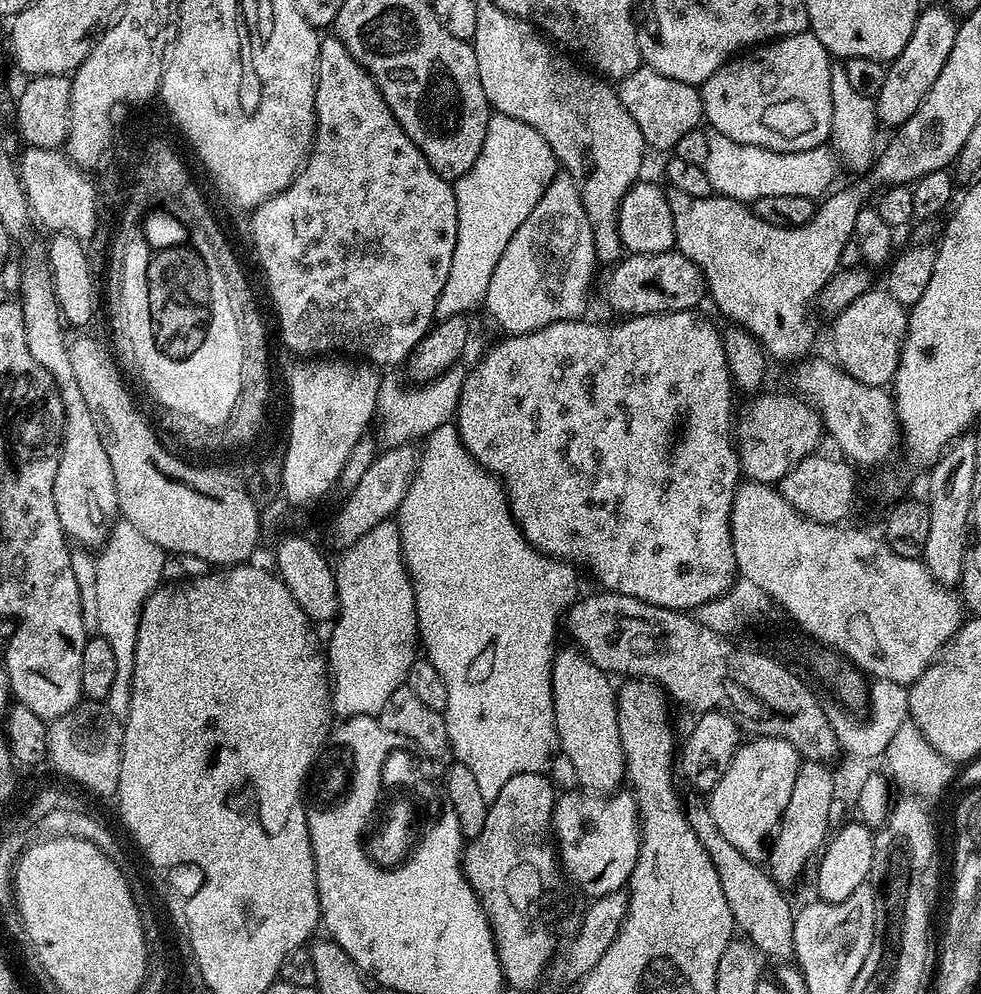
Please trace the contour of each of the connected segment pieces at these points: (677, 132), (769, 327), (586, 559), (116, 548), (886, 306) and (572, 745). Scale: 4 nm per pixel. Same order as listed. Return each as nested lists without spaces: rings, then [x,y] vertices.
[[[647,66],[635,68],[629,76],[619,81],[618,91],[622,106],[626,106],[638,130],[642,130],[642,138],[649,149],[657,148],[660,152],[667,148],[668,151],[675,149],[678,138],[697,131],[704,120],[704,107],[697,85],[666,78]]]
[[[844,188],[841,192],[834,192],[819,201],[809,224],[797,228],[770,226],[770,222],[758,218],[747,203],[731,200],[729,196],[716,194],[711,199],[692,200],[690,194],[668,192],[670,214],[674,214],[675,251],[690,258],[690,262],[700,268],[707,295],[710,300],[712,296],[717,310],[735,327],[746,329],[773,361],[799,362],[811,353],[808,351],[816,340],[816,324],[812,321],[816,298],[822,286],[826,286],[826,282],[840,268],[842,246],[853,239],[858,214],[866,206],[864,192],[860,188]]]
[[[695,311],[691,312],[660,312],[657,316],[633,316],[621,319],[621,324],[591,324],[588,318],[579,320],[563,320],[554,322],[550,326],[542,326],[533,332],[527,332],[521,336],[505,335],[504,340],[500,340],[480,361],[476,364],[476,369],[467,377],[463,377],[461,386],[460,404],[454,417],[457,432],[460,433],[460,441],[466,446],[466,450],[474,457],[477,464],[481,464],[488,472],[492,473],[501,484],[508,498],[508,509],[512,512],[512,517],[520,527],[520,532],[528,539],[528,543],[533,548],[543,552],[546,556],[553,556],[555,560],[563,560],[581,569],[589,568],[592,576],[597,580],[601,589],[626,594],[630,598],[638,598],[642,602],[650,602],[654,606],[663,608],[674,608],[677,610],[691,610],[703,603],[717,599],[729,591],[735,583],[738,573],[734,562],[734,550],[732,549],[732,535],[730,534],[730,510],[734,502],[737,484],[741,483],[742,473],[740,470],[740,457],[736,455],[736,445],[734,443],[734,408],[732,412],[732,392],[734,385],[732,375],[728,373],[728,363],[724,353],[724,341],[721,333],[716,332],[716,328],[708,320],[696,316]]]
[[[120,518],[113,523],[108,541],[99,549],[95,559],[98,588],[97,633],[106,638],[106,642],[110,642],[114,658],[118,661],[118,678],[114,678],[114,687],[110,690],[106,703],[109,710],[122,722],[130,710],[134,650],[138,646],[138,622],[145,602],[161,587],[165,579],[163,564],[166,553],[157,544],[150,542],[146,534],[138,534],[138,530],[134,530],[128,520]]]
[[[873,290],[862,294],[862,298],[854,298],[842,314],[835,317],[832,328],[832,348],[836,351],[834,360],[845,372],[849,372],[858,382],[866,382],[870,386],[888,386],[895,381],[896,367],[900,361],[900,348],[904,344],[904,335],[908,333],[908,312],[905,305],[899,304],[886,290]]]
[[[572,646],[563,648],[552,657],[552,701],[558,748],[585,789],[608,794],[626,780],[618,730],[617,689],[608,681],[609,673],[594,666],[583,652]]]

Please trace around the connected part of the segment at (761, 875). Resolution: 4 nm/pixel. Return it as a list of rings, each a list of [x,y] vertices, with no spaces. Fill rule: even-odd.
[[[707,807],[687,809],[688,821],[694,830],[694,834],[698,834],[698,838],[702,842],[702,846],[706,850],[706,854],[710,854],[710,862],[714,862],[714,870],[718,870],[720,881],[722,882],[722,894],[726,894],[726,902],[730,902],[730,910],[732,918],[737,929],[740,928],[745,937],[765,957],[768,956],[784,956],[780,958],[788,958],[793,955],[792,939],[794,938],[794,908],[788,905],[788,900],[784,897],[785,889],[781,885],[772,881],[772,877],[757,861],[746,858],[746,854],[742,854],[742,850],[738,850],[729,842],[727,838],[722,838],[722,830],[718,830],[718,826],[714,826],[714,818],[709,814]]]

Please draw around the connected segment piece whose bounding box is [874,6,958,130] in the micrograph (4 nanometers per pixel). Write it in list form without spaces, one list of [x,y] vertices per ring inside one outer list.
[[[944,6],[925,7],[916,17],[910,42],[906,42],[902,54],[898,54],[896,59],[887,65],[886,82],[882,82],[882,90],[874,97],[876,119],[883,127],[885,124],[888,130],[899,128],[908,121],[910,114],[914,114],[914,110],[918,110],[918,106],[922,106],[922,98],[926,98],[942,66],[946,66],[950,50],[954,50],[957,27],[957,17]]]

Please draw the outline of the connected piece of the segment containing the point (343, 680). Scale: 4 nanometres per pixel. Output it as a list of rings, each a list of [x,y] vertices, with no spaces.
[[[386,519],[372,530],[366,530],[352,547],[343,549],[340,561],[335,561],[336,589],[340,611],[331,625],[332,637],[326,644],[326,659],[330,669],[332,710],[337,717],[376,716],[386,706],[394,690],[405,687],[410,666],[418,659],[416,631],[416,599],[414,586],[404,564],[399,527]]]

